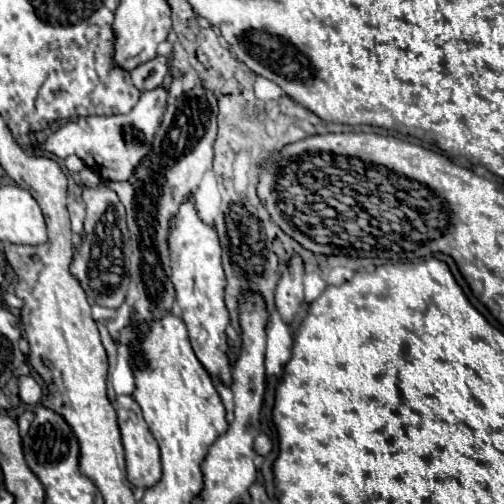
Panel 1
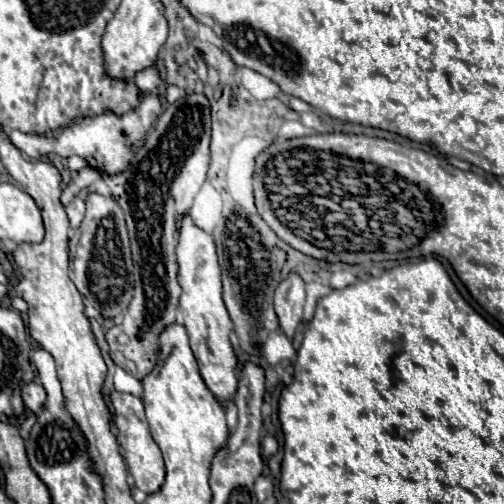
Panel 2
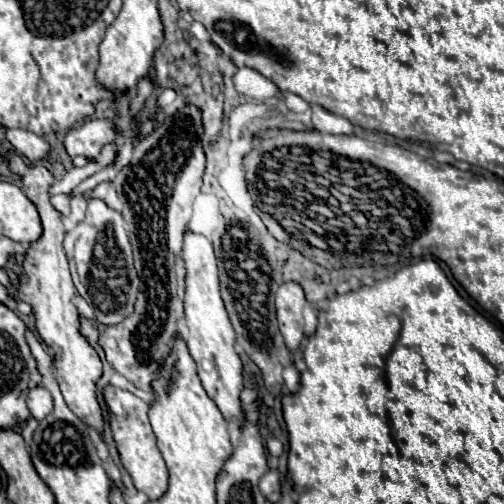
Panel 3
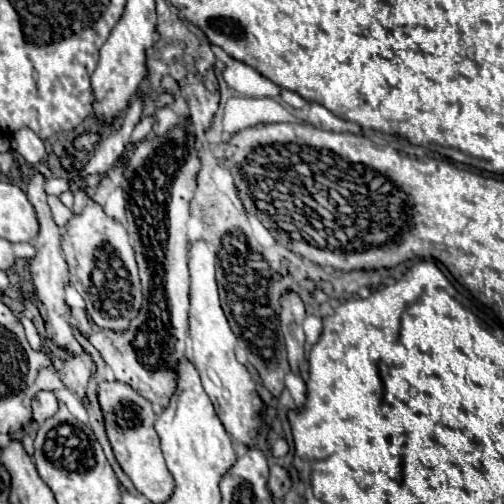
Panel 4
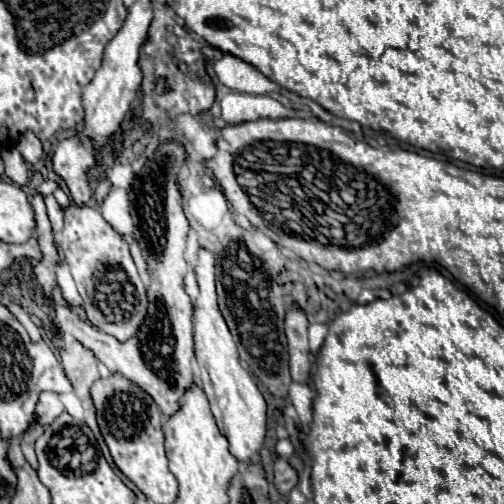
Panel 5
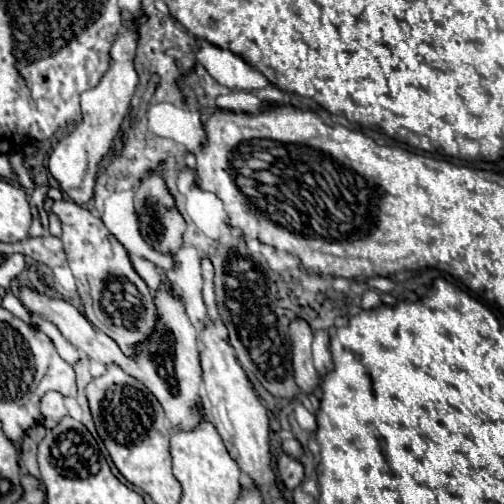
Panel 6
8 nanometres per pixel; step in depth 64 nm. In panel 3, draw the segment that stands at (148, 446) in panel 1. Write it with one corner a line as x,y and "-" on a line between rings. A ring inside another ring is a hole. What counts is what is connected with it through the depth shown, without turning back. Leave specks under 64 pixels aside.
112,384
104,386
102,394
104,394
106,406
108,406
110,428
112,428
112,436
114,436
114,442
116,442
122,466
126,468
126,472
130,474
134,486
140,492
144,492
150,500
160,500
166,494
166,490
168,490
168,470
166,470
162,454
158,450
156,436
154,436
150,420
148,420
150,404
146,404
136,394
128,392
124,388
116,388

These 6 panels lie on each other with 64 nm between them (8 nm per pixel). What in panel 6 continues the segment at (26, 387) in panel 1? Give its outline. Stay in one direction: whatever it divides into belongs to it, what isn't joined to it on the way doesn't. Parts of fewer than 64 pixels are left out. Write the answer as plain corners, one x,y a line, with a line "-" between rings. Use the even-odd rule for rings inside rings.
48,392
40,402
44,428
52,430
64,416
68,416
68,408
64,404
64,396
58,392

